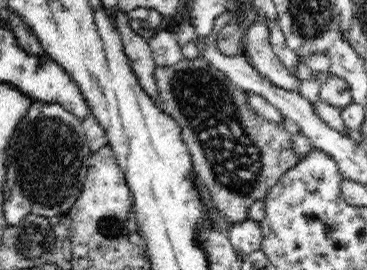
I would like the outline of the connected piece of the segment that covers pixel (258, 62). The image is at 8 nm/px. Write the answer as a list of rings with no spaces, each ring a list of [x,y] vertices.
[[[261,16],[254,18],[253,25],[241,39],[244,42],[244,55],[262,77],[282,90],[299,92],[300,80],[274,54]]]

